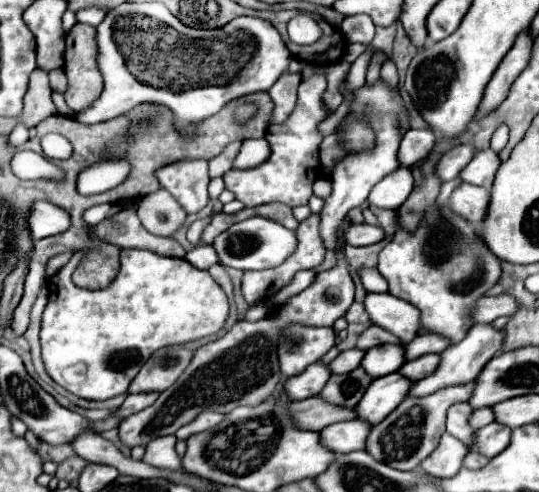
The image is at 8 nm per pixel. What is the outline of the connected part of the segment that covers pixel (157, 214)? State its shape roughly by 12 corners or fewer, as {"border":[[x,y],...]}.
{"border":[[165,189],[143,197],[137,217],[161,237],[173,237],[187,213]]}

